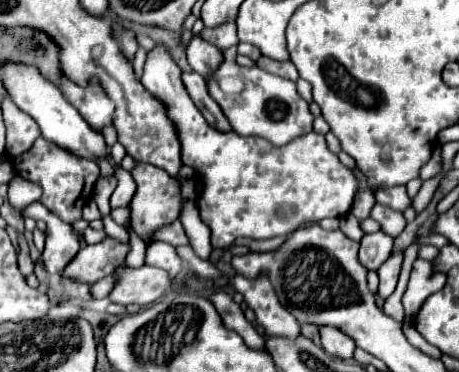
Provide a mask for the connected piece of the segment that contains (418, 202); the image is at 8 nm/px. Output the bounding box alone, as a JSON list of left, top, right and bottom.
[412,176,440,214]

